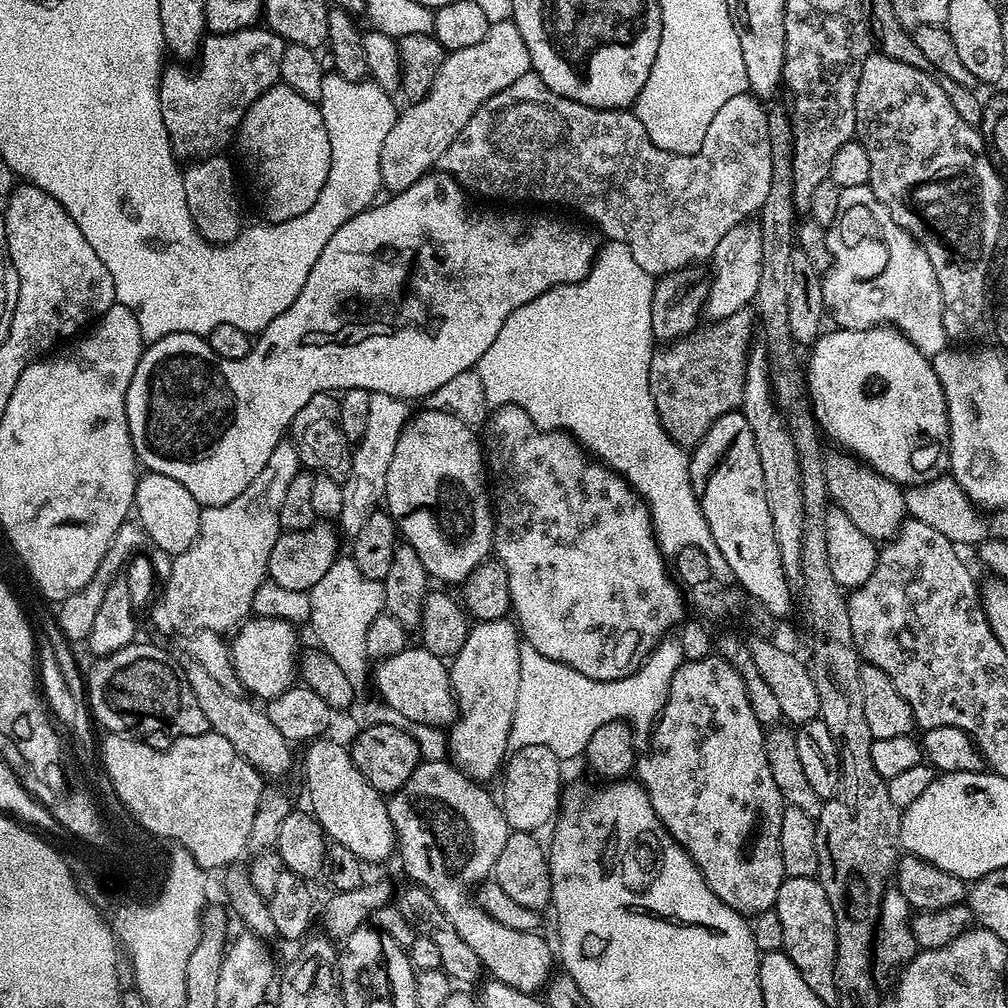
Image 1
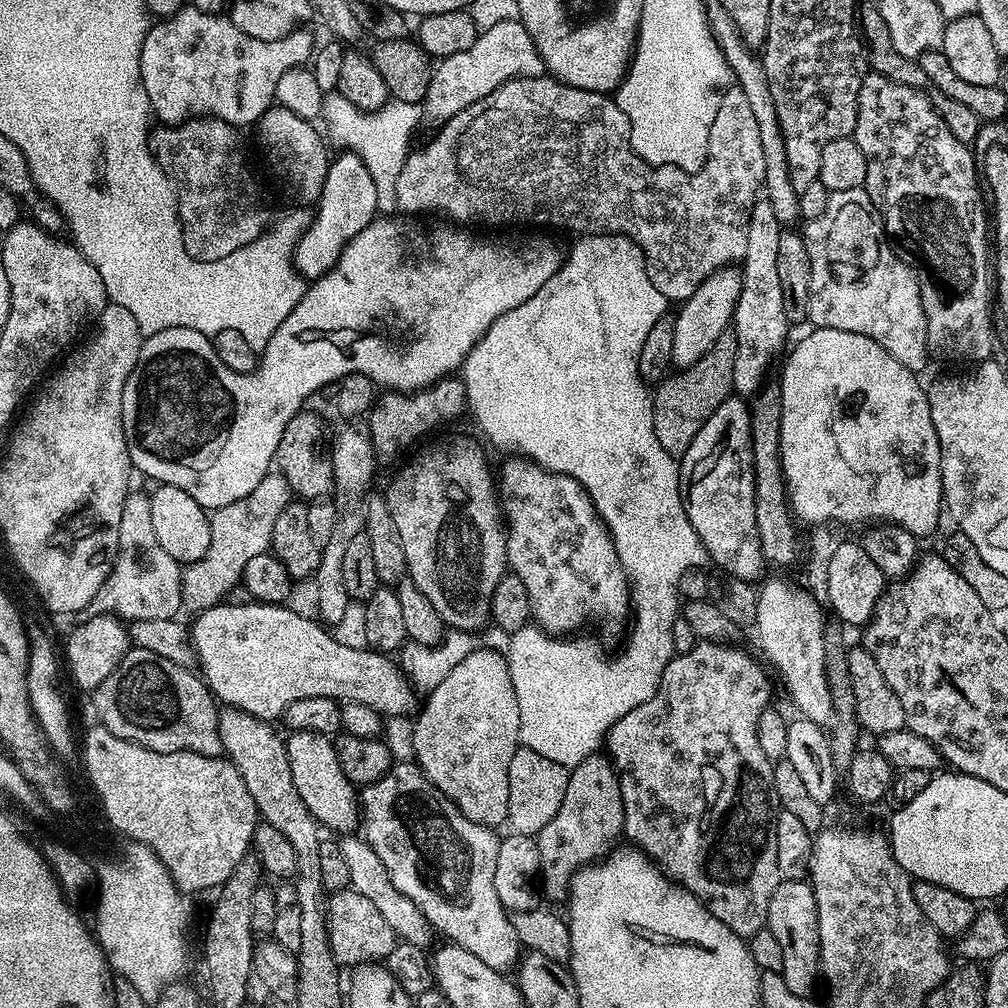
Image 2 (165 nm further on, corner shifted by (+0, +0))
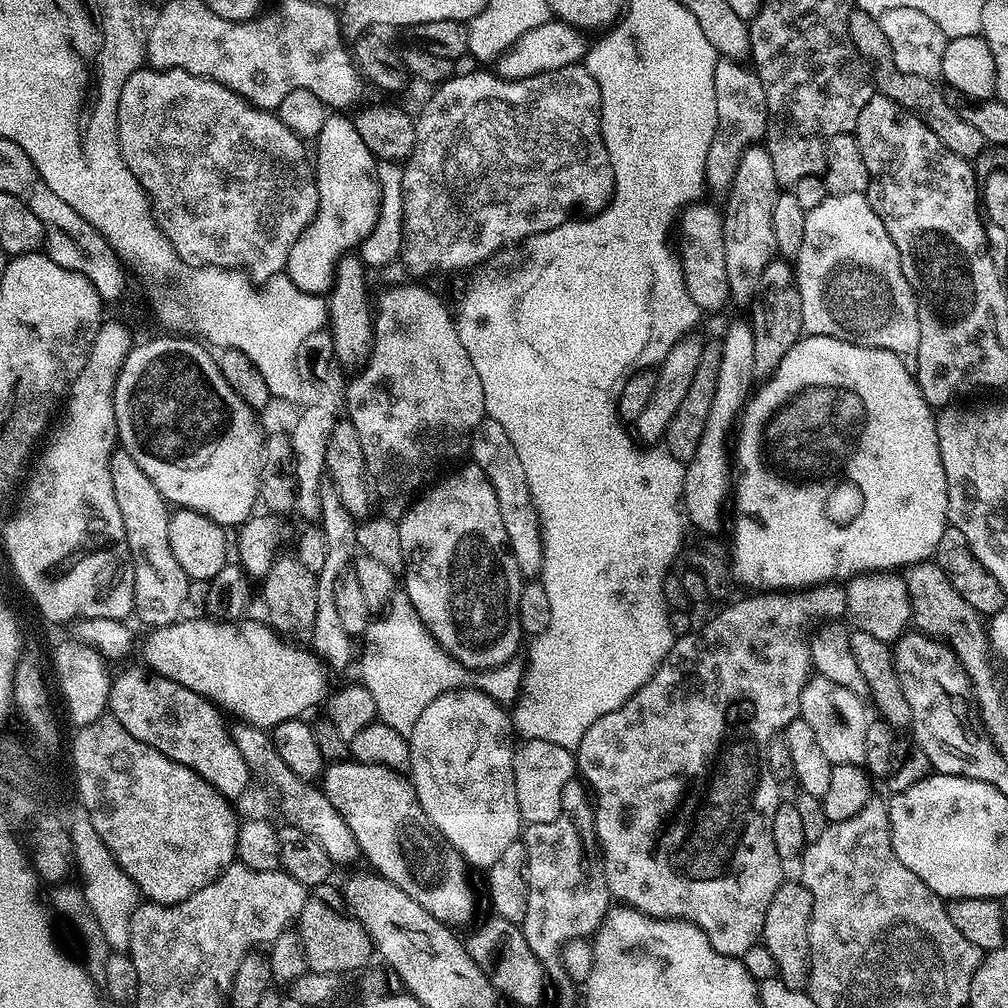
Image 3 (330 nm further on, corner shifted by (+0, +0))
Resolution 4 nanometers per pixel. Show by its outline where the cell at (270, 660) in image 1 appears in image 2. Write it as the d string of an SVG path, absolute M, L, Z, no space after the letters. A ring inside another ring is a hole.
M221 602L213 608L207 608L193 619L196 621L192 628L190 624L190 644L194 649L195 663L200 663L199 675L221 705L237 708L269 722L279 721L284 711L302 698L330 698L370 706L370 710L385 718L417 711L418 692L391 655L374 652L369 647L342 646L342 642L338 642L323 623L315 619L312 621L310 617L295 612L289 606L259 602L228 603Z

